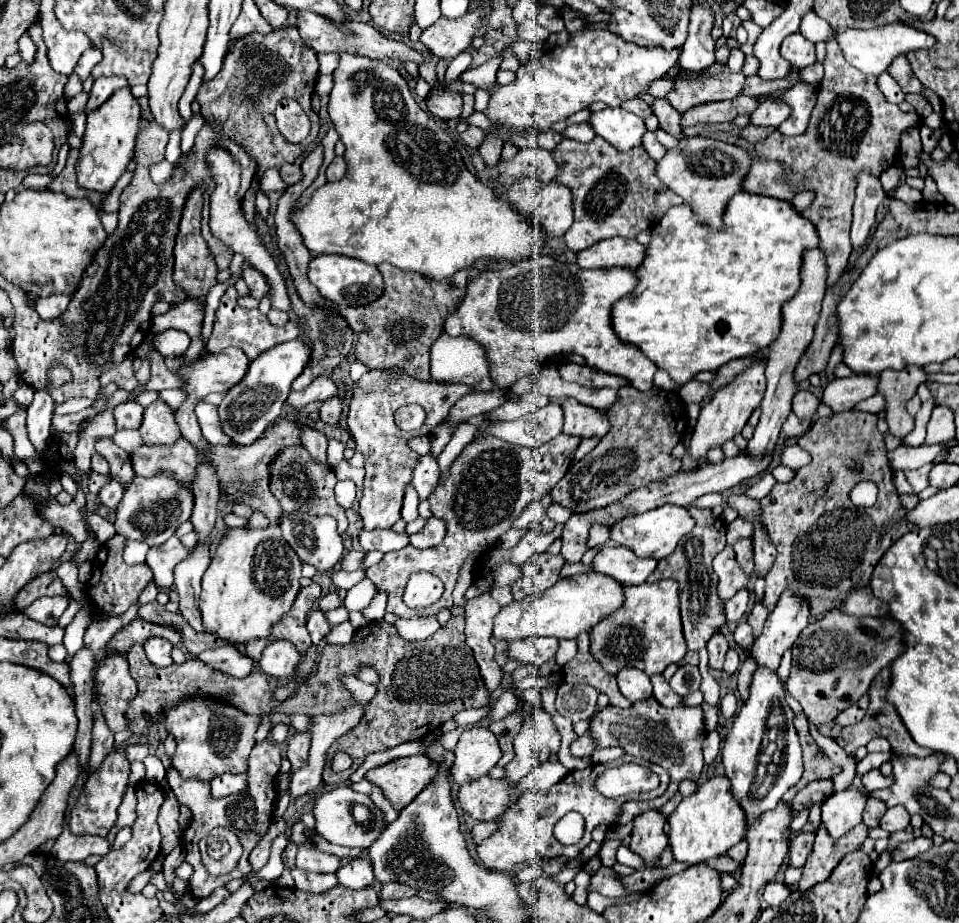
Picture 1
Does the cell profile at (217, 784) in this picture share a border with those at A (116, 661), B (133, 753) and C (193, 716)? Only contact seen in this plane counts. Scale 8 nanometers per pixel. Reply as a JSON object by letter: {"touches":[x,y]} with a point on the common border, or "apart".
{"A":"apart","B":"apart","C":{"touches":[227,772]}}

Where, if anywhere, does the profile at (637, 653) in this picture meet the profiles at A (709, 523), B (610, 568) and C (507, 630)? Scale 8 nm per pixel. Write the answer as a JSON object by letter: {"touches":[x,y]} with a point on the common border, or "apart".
{"A":{"touches":[679,606]},"B":{"touches":[635,584]},"C":{"touches":[611,612]}}

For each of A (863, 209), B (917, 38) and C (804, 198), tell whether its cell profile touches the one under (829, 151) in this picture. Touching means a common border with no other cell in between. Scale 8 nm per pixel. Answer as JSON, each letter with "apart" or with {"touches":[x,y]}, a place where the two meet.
{"A":{"touches":[854,201]},"B":{"touches":[848,61]},"C":{"touches":[812,199]}}

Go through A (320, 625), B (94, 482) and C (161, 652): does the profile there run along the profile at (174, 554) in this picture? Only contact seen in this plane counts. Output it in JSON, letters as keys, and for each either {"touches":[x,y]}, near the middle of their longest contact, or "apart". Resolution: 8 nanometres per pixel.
{"A":"apart","B":"apart","C":"apart"}

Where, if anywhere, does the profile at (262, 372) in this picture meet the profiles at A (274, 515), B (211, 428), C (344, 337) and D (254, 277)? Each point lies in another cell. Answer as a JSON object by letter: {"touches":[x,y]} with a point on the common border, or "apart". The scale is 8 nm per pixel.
{"A":{"touches":[262,435]},"B":{"touches":[222,429]},"C":{"touches":[305,366]},"D":"apart"}

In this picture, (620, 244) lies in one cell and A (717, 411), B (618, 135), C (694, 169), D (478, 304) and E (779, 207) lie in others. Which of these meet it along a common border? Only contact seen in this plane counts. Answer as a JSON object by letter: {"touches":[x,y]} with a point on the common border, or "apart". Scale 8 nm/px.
{"A":"apart","B":"apart","C":"apart","D":{"touches":[605,268]},"E":{"touches":[642,259]}}

